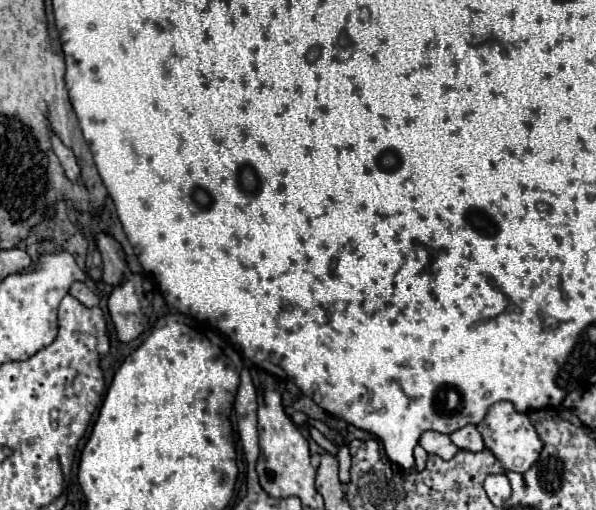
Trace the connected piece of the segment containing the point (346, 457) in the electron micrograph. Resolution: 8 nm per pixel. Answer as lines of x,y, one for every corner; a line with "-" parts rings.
336,444
336,448
338,448
338,454
336,454
336,458
338,458
338,464
340,464
340,480
342,480
342,484
346,484
348,482
348,470
350,470
350,454
348,454
348,446
342,446
342,444

